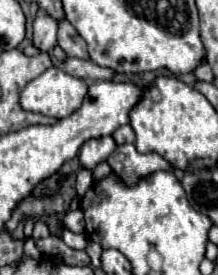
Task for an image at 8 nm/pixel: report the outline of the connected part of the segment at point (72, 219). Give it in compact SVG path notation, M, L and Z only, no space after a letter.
M69 210L65 212L65 216L61 218L61 226L75 232L75 234L83 234L85 230L85 222L83 222L83 212L81 210Z

